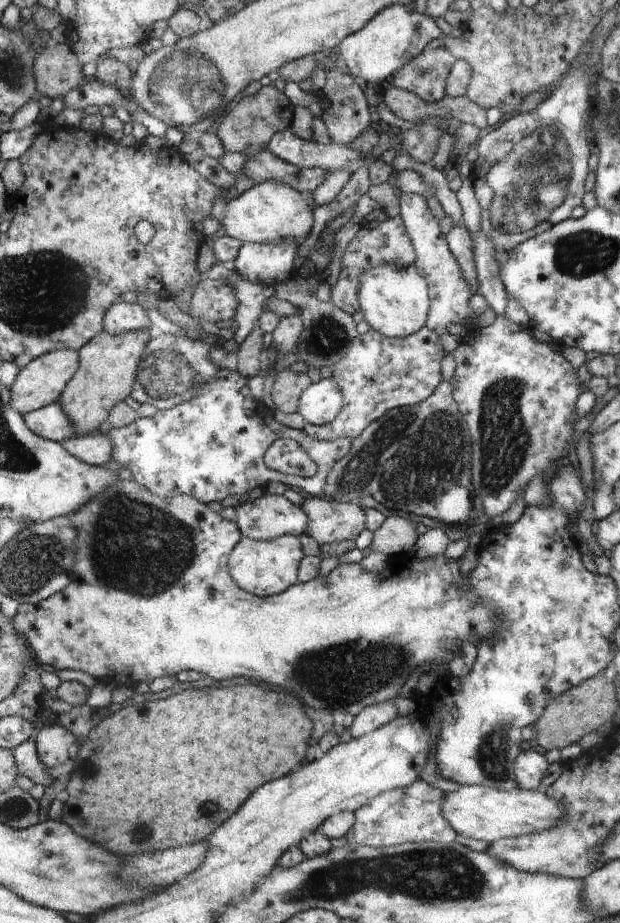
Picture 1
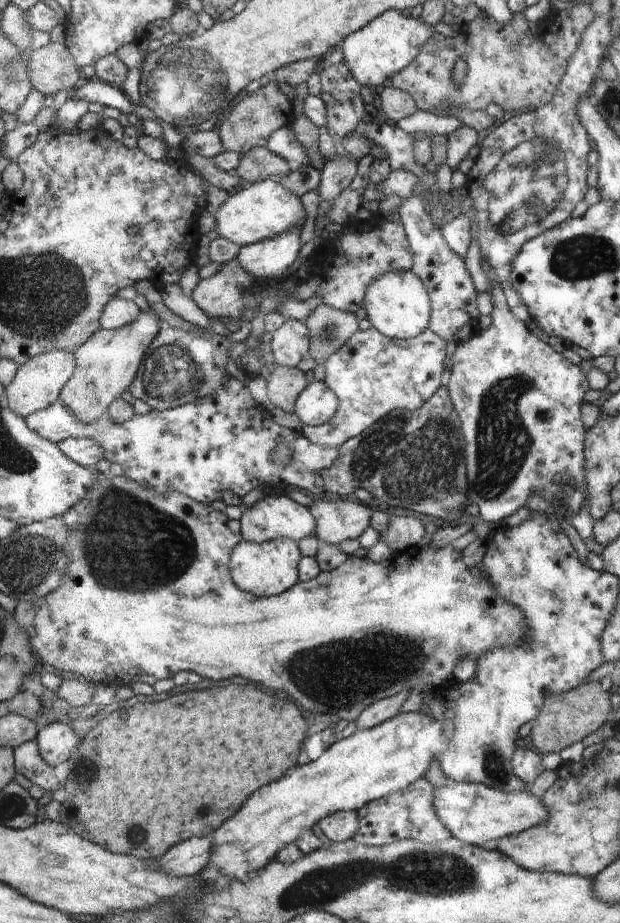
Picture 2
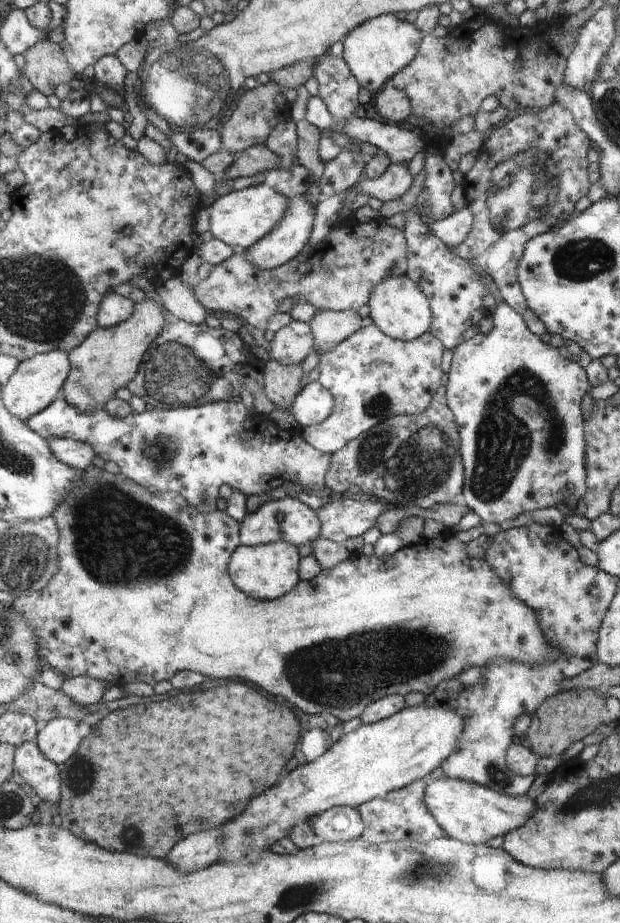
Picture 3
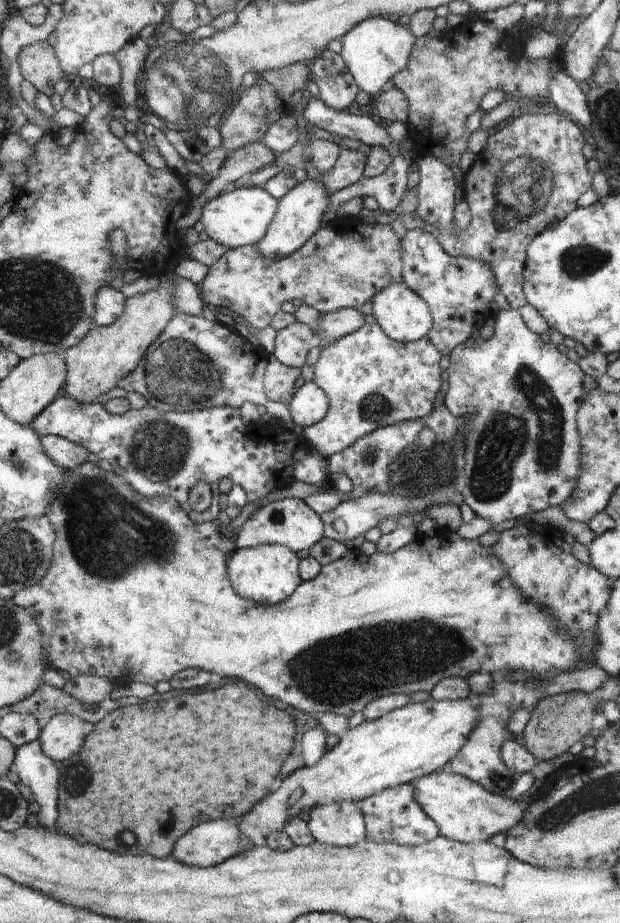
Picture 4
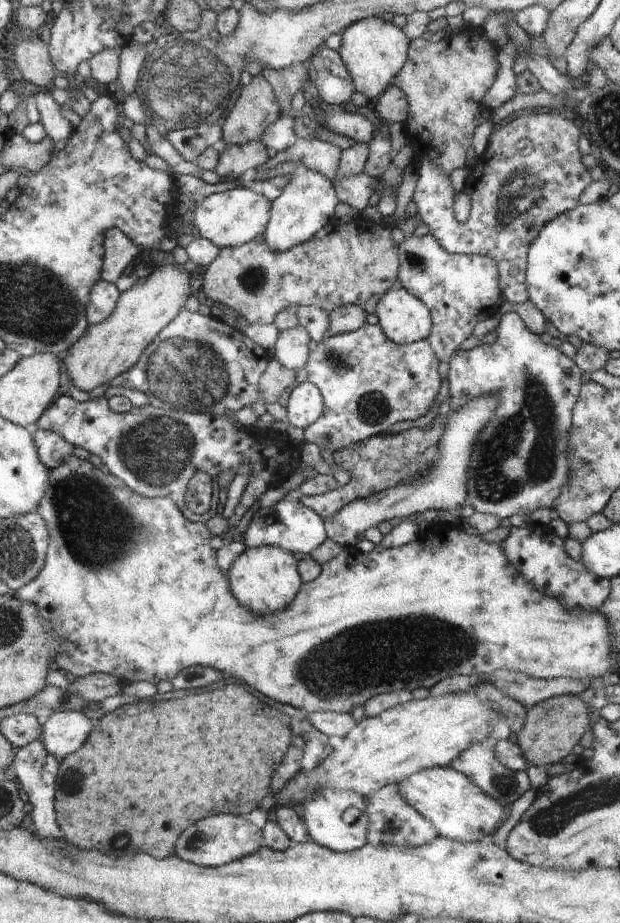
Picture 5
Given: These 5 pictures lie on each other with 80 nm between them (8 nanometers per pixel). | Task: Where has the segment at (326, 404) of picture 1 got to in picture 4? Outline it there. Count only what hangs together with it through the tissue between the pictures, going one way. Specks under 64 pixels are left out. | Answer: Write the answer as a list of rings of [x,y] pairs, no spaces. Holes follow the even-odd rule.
[[[309,381],[301,388],[297,388],[288,408],[296,424],[309,427],[320,423],[328,414],[329,397],[321,386]]]

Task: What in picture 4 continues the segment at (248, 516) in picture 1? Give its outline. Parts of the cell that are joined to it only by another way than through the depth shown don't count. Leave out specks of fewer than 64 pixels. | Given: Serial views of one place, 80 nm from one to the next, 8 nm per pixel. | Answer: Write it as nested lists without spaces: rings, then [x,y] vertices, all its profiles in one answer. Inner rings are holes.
[[[286,497],[273,502],[265,502],[237,530],[235,534],[236,548],[251,549],[262,544],[281,544],[293,549],[294,552],[314,546],[324,537],[325,523],[321,516],[314,512],[302,499]]]

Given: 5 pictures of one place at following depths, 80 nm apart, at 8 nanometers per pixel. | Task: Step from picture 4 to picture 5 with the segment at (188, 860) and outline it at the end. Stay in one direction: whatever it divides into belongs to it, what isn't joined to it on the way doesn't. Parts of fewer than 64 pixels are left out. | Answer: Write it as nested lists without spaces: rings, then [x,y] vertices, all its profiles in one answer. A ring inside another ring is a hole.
[[[216,815],[186,830],[178,839],[175,854],[189,863],[203,867],[219,867],[255,853],[261,845],[262,831],[256,825],[238,815]]]

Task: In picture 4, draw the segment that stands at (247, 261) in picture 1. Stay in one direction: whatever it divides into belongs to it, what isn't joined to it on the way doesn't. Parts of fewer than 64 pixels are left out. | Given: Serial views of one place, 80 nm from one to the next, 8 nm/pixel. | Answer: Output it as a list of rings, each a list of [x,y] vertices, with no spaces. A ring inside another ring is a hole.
[[[307,178],[304,182],[297,184],[288,194],[278,199],[277,214],[273,222],[269,224],[266,236],[257,244],[260,252],[267,259],[283,259],[294,254],[304,247],[306,242],[316,235],[324,222],[325,212],[330,206],[330,192],[326,190],[321,181]]]

